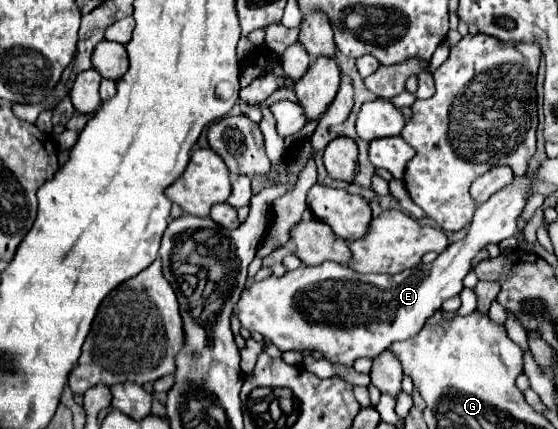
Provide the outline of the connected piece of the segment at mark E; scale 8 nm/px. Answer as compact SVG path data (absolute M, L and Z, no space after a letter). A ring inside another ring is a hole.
M515 178L513 184L499 190L485 204L479 204L473 222L463 240L449 244L435 262L419 264L401 274L359 274L345 264L323 262L321 266L301 266L281 278L269 276L243 290L233 314L249 332L269 338L279 350L311 350L321 352L333 364L353 366L357 358L375 358L393 342L415 336L425 320L441 308L441 304L463 290L463 278L471 272L473 258L491 242L501 242L517 236L515 220L525 208L525 194L531 188L531 178ZM321 306L329 308L329 318L337 322L319 322ZM379 306L379 312L373 310ZM317 312L317 322L315 322Z

